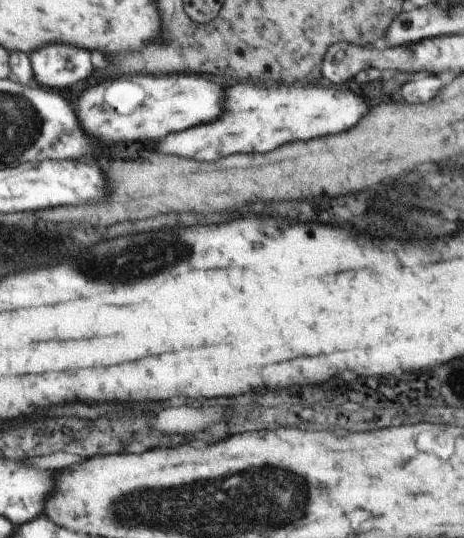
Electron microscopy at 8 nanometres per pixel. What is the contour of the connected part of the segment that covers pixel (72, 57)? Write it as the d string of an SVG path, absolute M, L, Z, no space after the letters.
M47 45L47 49L39 49L39 53L31 53L31 65L34 65L35 79L37 85L58 91L59 89L69 89L81 81L85 81L93 73L93 63L91 63L91 53L69 47L69 45Z

